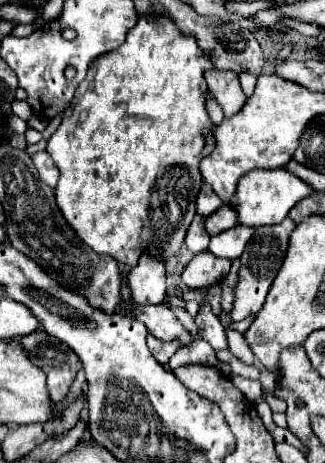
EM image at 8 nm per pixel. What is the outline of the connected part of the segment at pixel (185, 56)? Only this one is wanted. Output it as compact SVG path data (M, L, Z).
M140 16L120 48L90 64L86 80L78 86L58 130L48 140L46 152L60 170L54 198L62 216L98 256L110 256L126 264L126 270L134 268L146 250L162 262L174 256L196 216L196 196L202 186L198 164L214 150L210 132L214 122L204 106L202 72L208 68L212 68L212 60L198 48L192 34L182 34L166 16Z

